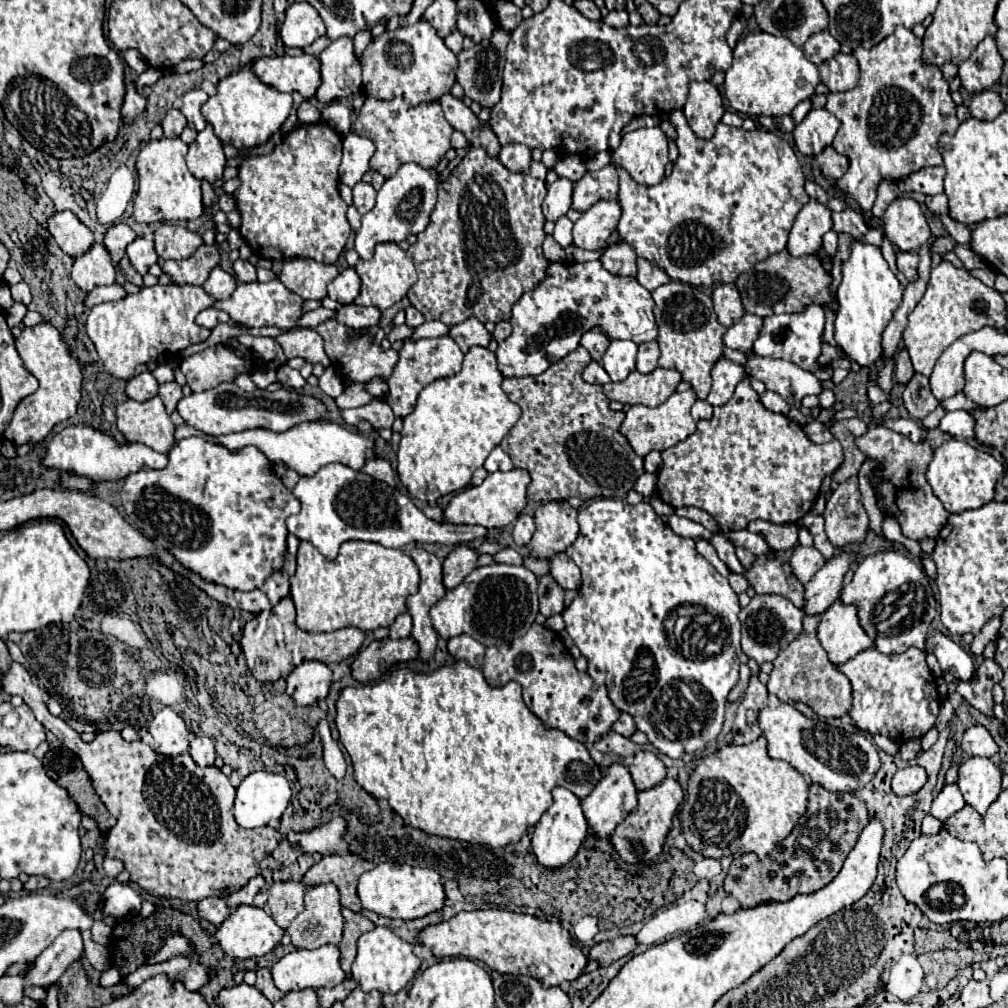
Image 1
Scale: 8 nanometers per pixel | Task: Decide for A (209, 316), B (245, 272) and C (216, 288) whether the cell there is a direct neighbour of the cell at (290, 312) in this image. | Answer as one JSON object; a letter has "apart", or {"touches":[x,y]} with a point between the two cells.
{"A":{"touches":[222,311]},"B":{"touches":[247,282]},"C":{"touches":[230,294]}}

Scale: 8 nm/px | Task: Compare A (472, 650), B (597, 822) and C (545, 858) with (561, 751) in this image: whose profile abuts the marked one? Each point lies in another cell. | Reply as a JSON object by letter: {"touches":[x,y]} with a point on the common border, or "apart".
{"A":{"touches":[468,663]},"B":{"touches":[594,786]},"C":{"touches":[552,802]}}

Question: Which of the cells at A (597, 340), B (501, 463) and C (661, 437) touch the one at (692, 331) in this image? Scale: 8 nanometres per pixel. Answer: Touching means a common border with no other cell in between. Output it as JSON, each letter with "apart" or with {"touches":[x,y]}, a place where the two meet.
{"A":"apart","B":"apart","C":{"touches":[694,391]}}

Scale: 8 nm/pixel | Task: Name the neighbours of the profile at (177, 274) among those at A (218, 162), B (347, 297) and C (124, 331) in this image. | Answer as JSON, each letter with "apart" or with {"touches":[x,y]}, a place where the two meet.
{"A":"apart","B":"apart","C":{"touches":[187,283]}}

